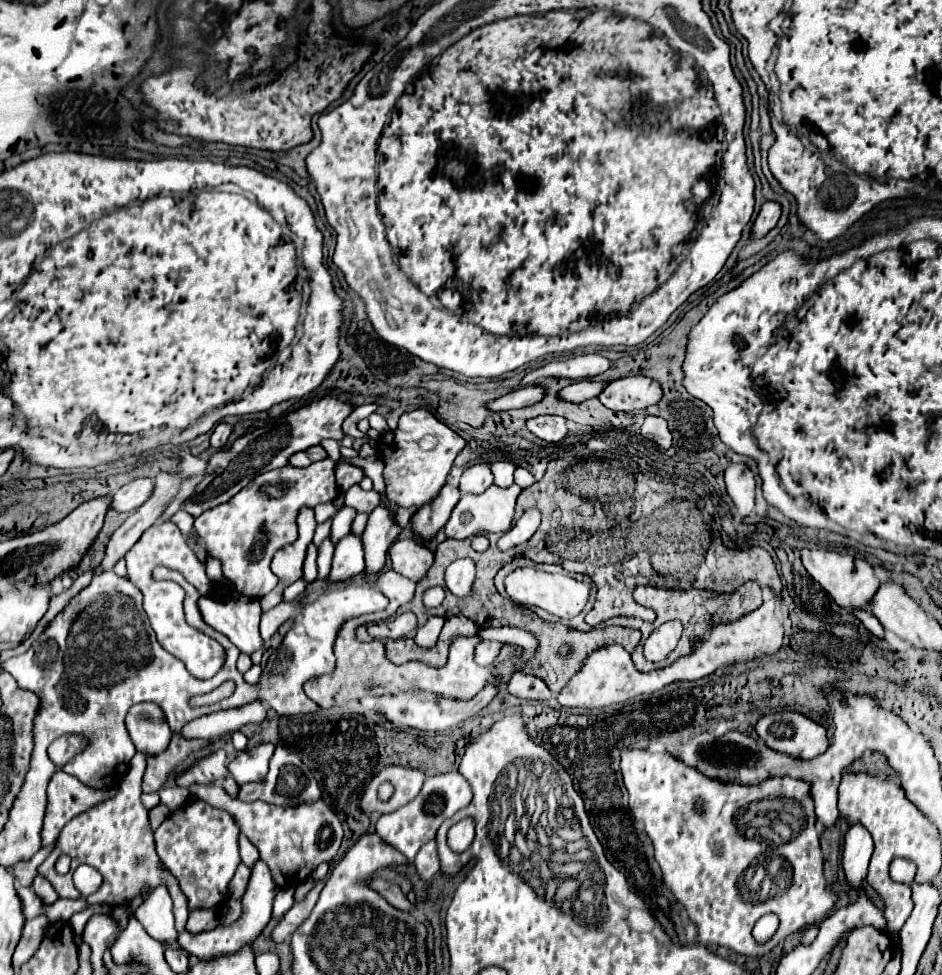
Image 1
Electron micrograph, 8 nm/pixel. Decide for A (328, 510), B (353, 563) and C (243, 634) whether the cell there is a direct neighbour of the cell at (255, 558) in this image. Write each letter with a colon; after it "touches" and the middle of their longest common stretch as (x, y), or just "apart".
A: touches (322, 503)
B: apart
C: touches (247, 596)

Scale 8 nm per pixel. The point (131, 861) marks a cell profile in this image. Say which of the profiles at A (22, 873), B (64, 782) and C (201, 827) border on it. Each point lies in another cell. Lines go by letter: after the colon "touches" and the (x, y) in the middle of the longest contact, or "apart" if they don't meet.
A: touches (45, 859)
B: touches (83, 812)
C: touches (170, 871)

